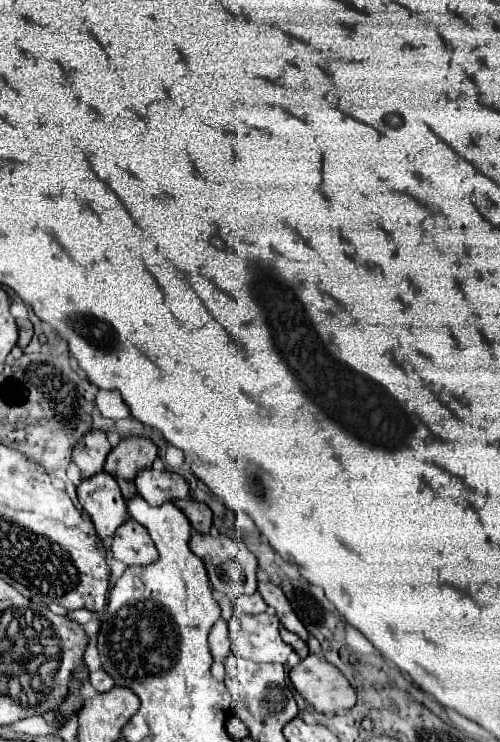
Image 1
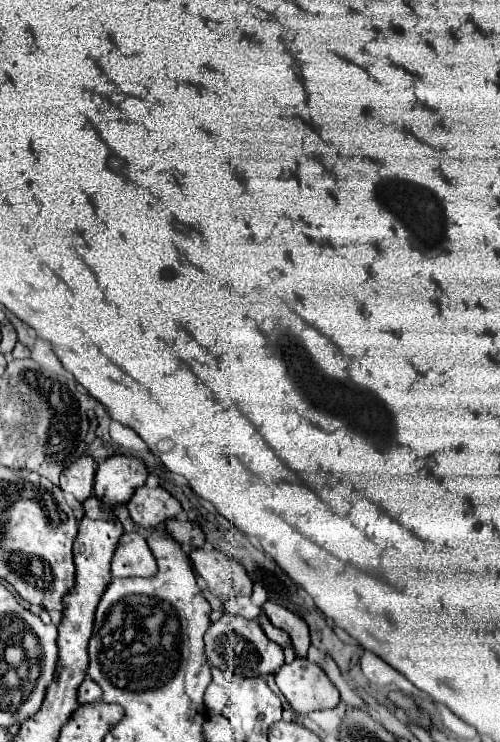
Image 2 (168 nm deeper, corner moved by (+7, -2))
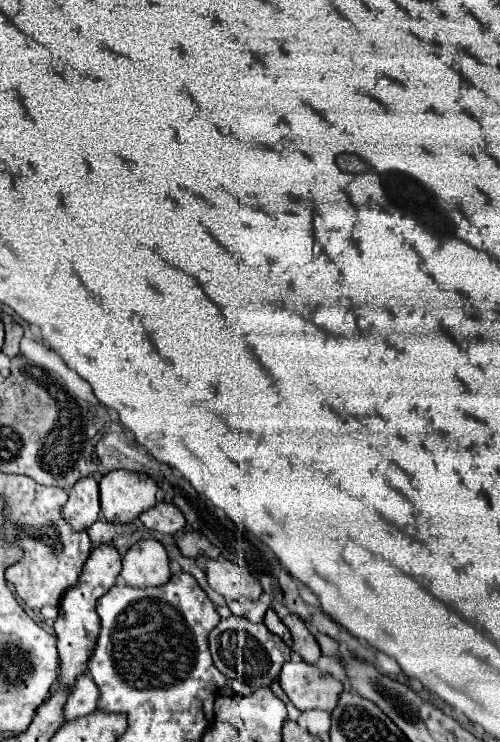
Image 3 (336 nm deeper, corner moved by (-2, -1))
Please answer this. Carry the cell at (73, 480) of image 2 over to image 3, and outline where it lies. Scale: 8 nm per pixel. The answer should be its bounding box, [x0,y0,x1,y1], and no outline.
[64,476,100,530]

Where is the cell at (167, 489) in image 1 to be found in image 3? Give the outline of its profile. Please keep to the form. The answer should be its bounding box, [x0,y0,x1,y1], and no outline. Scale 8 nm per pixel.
[138,502,186,534]

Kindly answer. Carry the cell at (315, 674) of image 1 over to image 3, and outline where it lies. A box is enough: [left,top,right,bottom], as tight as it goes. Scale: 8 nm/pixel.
[280,662,342,710]

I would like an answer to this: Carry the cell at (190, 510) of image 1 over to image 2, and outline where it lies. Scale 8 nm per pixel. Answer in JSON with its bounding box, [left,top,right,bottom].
[165,519,205,549]

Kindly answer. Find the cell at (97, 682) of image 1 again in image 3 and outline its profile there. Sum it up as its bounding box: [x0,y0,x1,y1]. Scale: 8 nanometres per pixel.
[64,676,100,720]

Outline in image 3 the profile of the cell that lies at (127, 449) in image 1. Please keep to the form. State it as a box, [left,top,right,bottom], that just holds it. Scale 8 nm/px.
[100,470,156,522]

